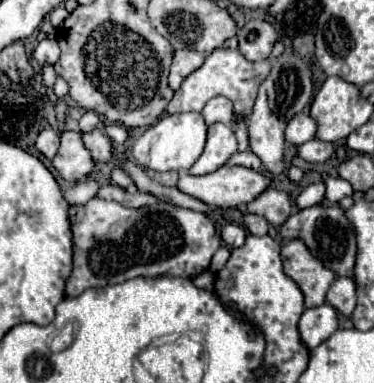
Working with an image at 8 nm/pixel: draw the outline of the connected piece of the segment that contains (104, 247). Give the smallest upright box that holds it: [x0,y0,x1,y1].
[65,197,221,297]

